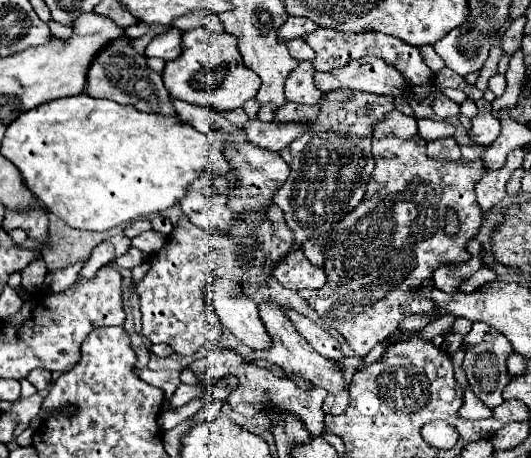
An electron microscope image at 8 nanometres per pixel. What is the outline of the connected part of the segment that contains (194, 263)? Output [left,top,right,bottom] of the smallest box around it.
[136,203,294,355]

